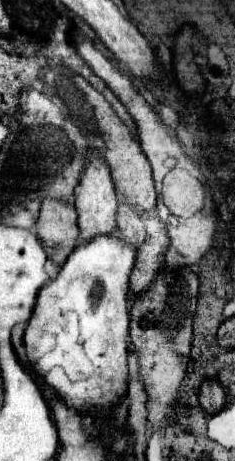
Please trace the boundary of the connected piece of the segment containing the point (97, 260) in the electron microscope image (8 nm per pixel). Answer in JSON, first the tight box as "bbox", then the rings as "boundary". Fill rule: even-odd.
{"bbox":[23,233,135,423],"boundary":[[[117,233],[115,235],[99,235],[93,241],[79,245],[71,257],[67,259],[67,263],[61,267],[61,271],[57,273],[55,279],[51,279],[37,295],[37,303],[33,309],[33,315],[27,323],[25,335],[23,335],[23,345],[27,351],[27,359],[29,363],[37,369],[37,373],[59,393],[59,397],[63,399],[63,403],[71,403],[71,407],[91,407],[91,415],[95,415],[95,423],[99,423],[99,415],[97,411],[111,407],[111,403],[115,403],[115,399],[119,399],[119,395],[123,395],[123,391],[127,389],[127,349],[129,349],[129,301],[127,301],[127,291],[129,291],[129,275],[135,263],[135,249],[127,247]]]}

